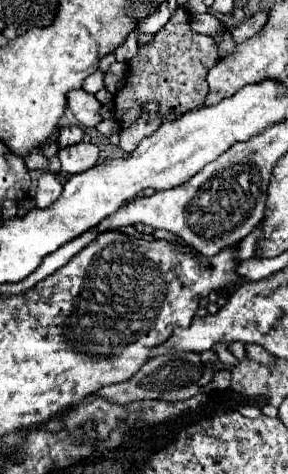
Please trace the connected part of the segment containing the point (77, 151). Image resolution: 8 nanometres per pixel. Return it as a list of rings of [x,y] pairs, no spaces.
[[[79,142],[75,146],[67,146],[59,150],[61,170],[67,174],[79,174],[93,168],[99,162],[99,148],[95,144]]]

